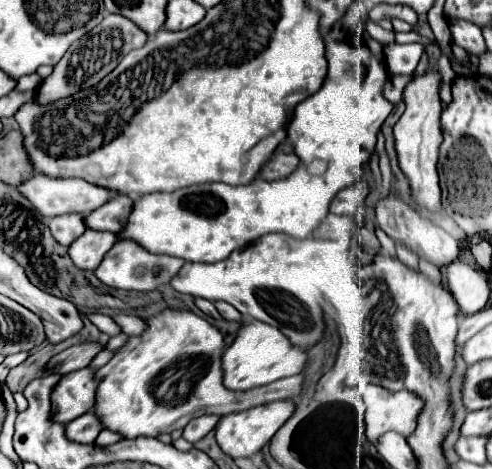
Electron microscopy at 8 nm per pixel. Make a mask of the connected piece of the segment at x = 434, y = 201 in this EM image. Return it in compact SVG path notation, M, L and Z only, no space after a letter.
M433 69L423 77L413 77L403 93L403 101L407 105L405 113L397 121L395 133L395 147L399 155L399 165L409 179L413 197L417 203L427 207L429 211L441 211L441 189L437 177L437 159L439 159L439 145L443 141L439 115L441 115L441 101L439 101L439 71Z

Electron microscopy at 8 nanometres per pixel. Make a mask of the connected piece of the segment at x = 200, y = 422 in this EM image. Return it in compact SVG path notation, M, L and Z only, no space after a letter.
M203 415L203 417L197 417L197 419L193 419L193 421L185 427L183 437L185 437L187 441L195 443L195 441L203 439L203 437L217 425L217 421L219 421L217 415Z

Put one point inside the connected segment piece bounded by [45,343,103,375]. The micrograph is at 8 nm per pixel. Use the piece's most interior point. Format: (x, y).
(80, 356)

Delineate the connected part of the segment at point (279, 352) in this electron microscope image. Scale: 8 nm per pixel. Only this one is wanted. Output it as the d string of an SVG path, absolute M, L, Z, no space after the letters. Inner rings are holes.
M247 321L231 347L223 355L223 385L231 391L247 391L273 383L283 377L291 377L303 371L307 355L303 349L297 349L283 333L263 321Z

